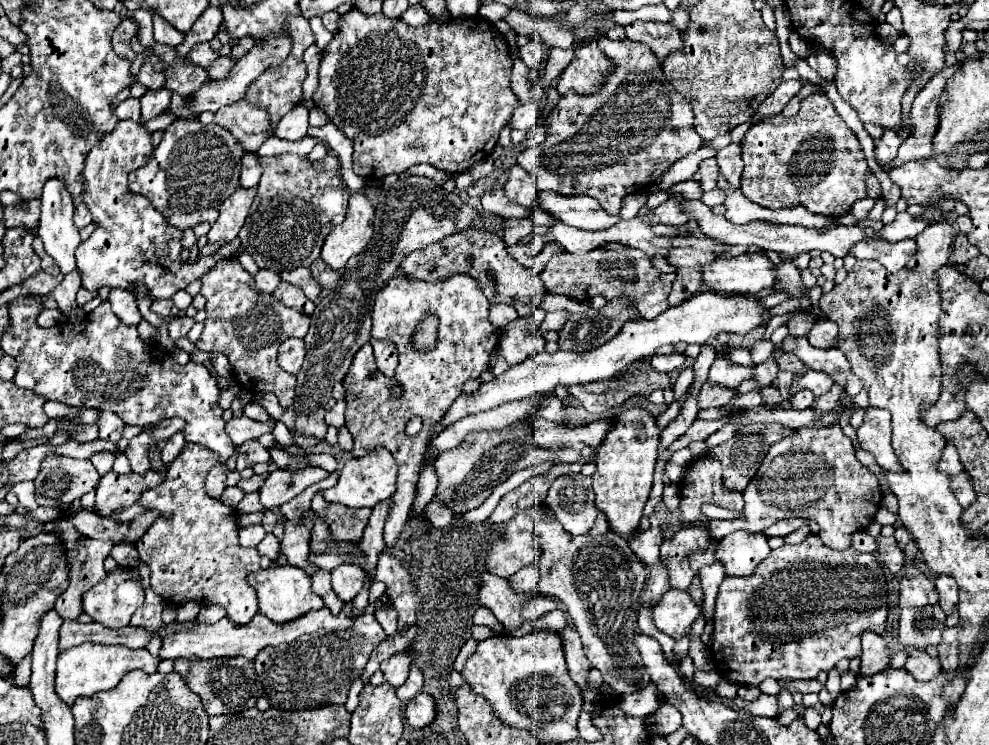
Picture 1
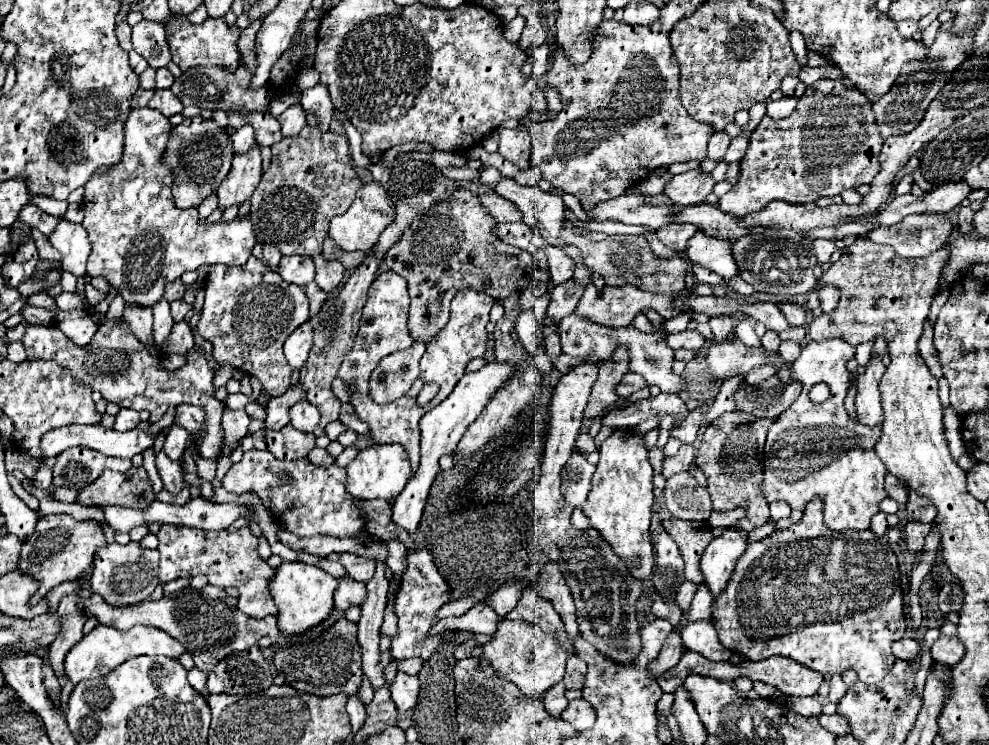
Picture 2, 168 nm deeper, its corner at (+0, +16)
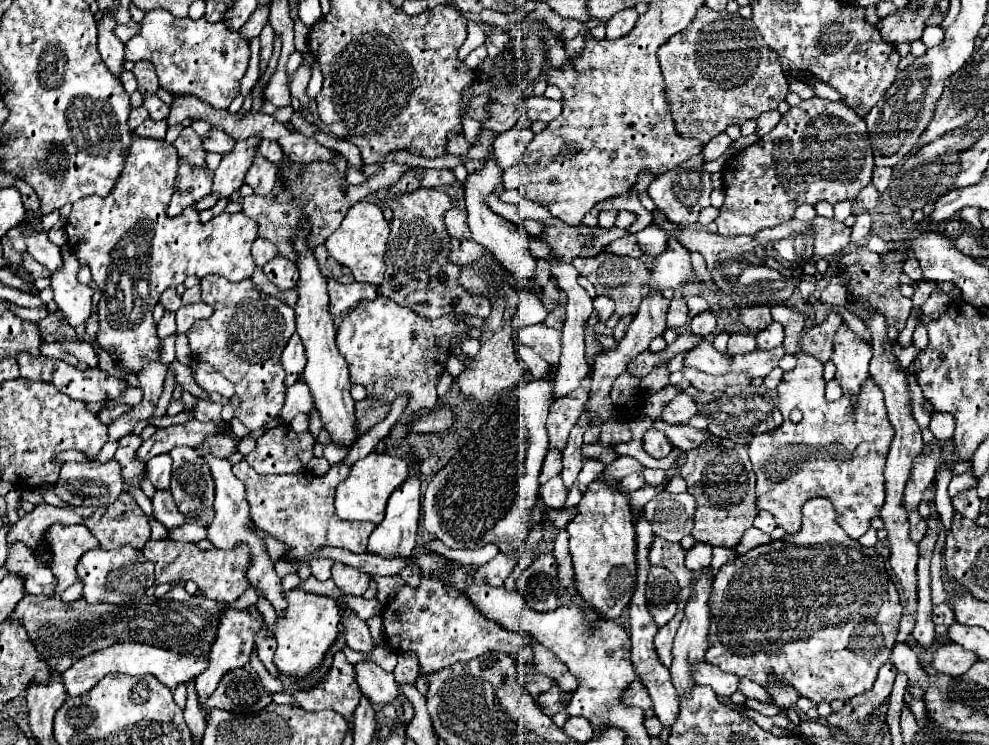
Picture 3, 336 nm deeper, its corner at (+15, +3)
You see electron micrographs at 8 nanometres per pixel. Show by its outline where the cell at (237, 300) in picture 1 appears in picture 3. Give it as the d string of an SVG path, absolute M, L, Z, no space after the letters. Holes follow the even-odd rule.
M209 275L201 279L201 291L201 299L213 307L213 315L195 321L187 331L193 359L209 363L235 385L235 395L239 397L235 417L251 431L257 431L267 425L285 403L287 387L283 383L281 353L295 333L295 311L281 299L261 293L251 279L233 283L225 277Z

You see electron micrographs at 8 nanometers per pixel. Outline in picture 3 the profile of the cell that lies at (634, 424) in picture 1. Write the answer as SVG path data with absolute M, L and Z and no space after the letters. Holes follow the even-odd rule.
M593 481L587 493L583 493L579 515L567 525L567 533L581 599L605 619L619 617L629 605L637 581L635 523L629 507L629 495L619 493L615 481Z

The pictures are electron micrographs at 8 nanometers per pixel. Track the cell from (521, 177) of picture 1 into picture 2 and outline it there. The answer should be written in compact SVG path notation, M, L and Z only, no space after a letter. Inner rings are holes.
M500 128L500 148L498 152L518 166L520 172L526 172L530 168L530 152L532 152L532 136L528 128Z

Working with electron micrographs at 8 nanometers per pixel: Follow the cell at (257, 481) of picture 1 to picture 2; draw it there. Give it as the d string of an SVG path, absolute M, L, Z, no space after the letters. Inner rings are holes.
M264 450L244 452L242 460L234 464L222 478L222 486L230 492L256 492L264 506L296 536L352 536L364 530L362 512L352 506L352 496L346 488L346 470L332 464L330 468L318 468L308 458L296 462L282 462ZM278 472L292 474L292 484L282 484Z

